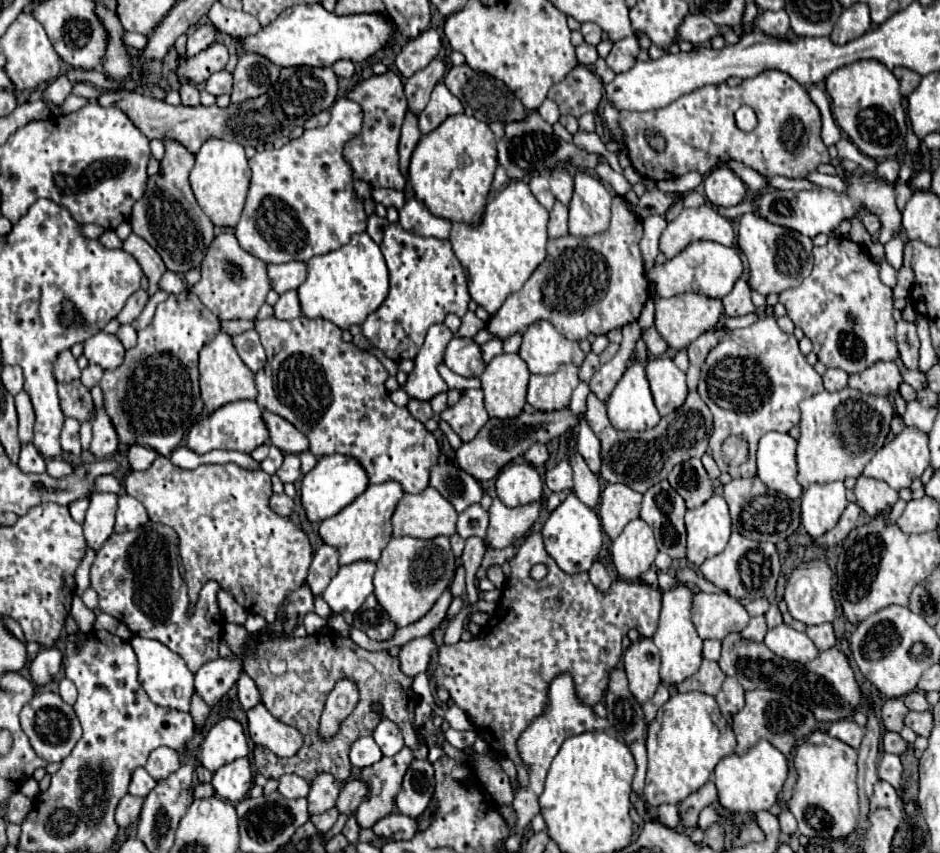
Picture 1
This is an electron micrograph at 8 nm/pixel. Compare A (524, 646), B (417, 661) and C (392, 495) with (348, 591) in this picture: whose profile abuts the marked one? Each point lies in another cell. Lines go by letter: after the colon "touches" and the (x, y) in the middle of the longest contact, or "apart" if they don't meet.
A: apart
B: apart
C: touches (359, 560)

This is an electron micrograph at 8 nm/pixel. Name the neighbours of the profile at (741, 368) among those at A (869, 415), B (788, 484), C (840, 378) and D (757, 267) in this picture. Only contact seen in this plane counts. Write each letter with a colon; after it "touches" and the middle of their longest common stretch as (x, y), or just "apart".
A: touches (803, 400)
B: touches (758, 443)
C: touches (823, 382)
D: apart

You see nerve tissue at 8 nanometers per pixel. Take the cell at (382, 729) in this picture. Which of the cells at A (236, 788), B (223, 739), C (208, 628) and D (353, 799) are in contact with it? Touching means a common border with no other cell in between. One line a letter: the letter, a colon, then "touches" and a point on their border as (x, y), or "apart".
A: apart
B: apart
C: apart
D: apart

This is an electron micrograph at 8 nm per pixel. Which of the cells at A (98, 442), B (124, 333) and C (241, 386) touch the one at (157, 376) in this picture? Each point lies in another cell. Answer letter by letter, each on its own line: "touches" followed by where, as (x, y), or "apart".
A: touches (108, 415)
B: touches (136, 341)
C: touches (199, 372)

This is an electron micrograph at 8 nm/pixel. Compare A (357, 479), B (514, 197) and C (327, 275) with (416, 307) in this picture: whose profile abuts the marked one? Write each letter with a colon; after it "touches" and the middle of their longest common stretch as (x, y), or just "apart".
A: apart
B: touches (462, 267)
C: touches (389, 284)

